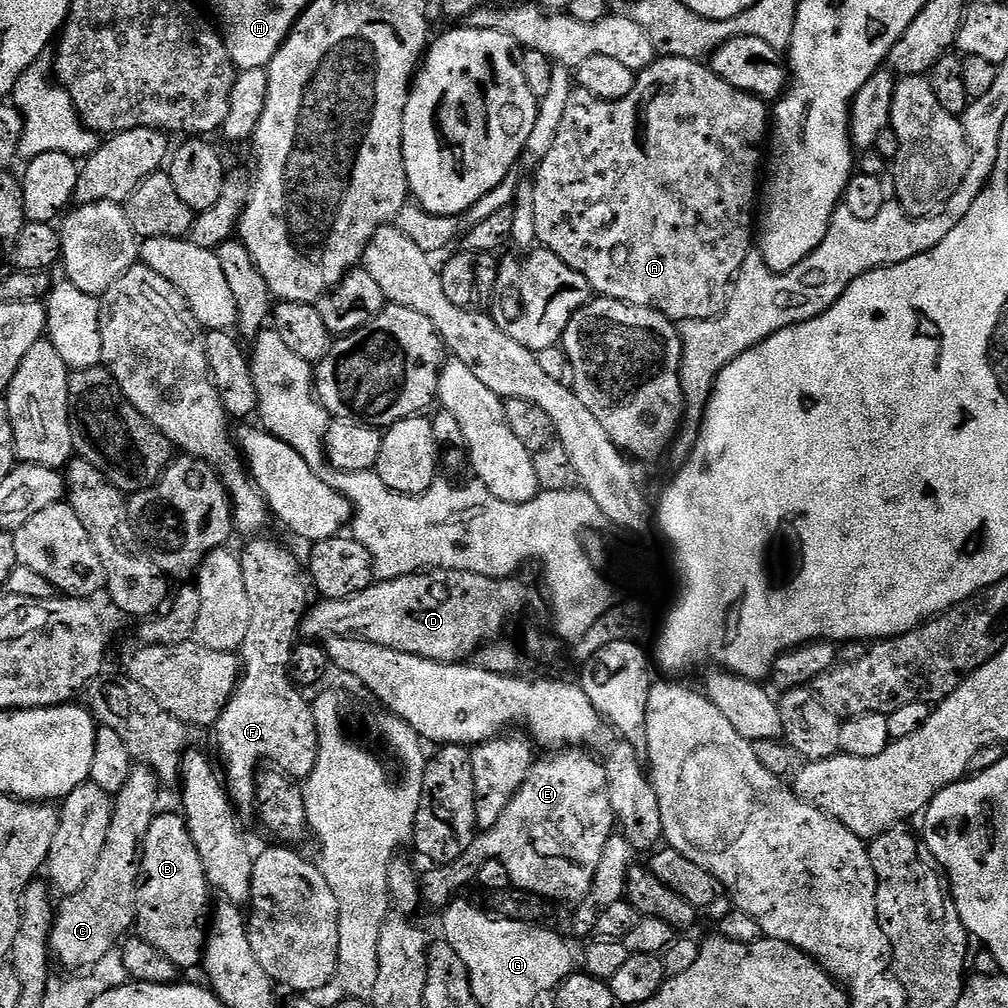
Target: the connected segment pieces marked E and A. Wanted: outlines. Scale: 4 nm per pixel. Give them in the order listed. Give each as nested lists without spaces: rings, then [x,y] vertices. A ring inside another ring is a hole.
[[[568,746],[563,750],[544,754],[532,765],[526,782],[510,798],[510,806],[502,810],[502,818],[494,822],[494,826],[481,831],[470,842],[462,858],[449,864],[429,867],[429,872],[419,877],[420,899],[423,907],[443,910],[461,895],[460,892],[468,883],[479,877],[482,866],[486,862],[497,860],[506,866],[506,874],[510,874],[513,885],[517,889],[532,892],[543,897],[545,901],[557,900],[560,904],[575,906],[586,894],[590,894],[590,886],[594,882],[594,874],[598,870],[598,862],[602,852],[606,850],[606,842],[614,835],[617,827],[616,815],[610,806],[610,794],[606,782],[606,770],[599,759],[595,760],[591,751],[580,746]]]
[[[673,56],[653,60],[649,68],[643,68],[637,75],[634,90],[630,90],[630,94],[626,94],[626,98],[621,100],[603,100],[594,94],[590,94],[590,90],[582,90],[579,86],[573,87],[570,98],[566,102],[566,115],[562,117],[562,126],[558,126],[558,138],[554,138],[554,146],[550,146],[546,158],[539,161],[538,167],[534,172],[534,175],[536,175],[534,177],[534,230],[536,231],[537,241],[547,248],[549,252],[552,252],[558,258],[562,258],[562,262],[566,262],[566,266],[570,266],[575,272],[582,274],[582,278],[586,278],[586,282],[590,282],[593,293],[599,294],[601,297],[610,300],[620,300],[624,304],[633,304],[639,308],[652,308],[673,322],[714,319],[714,317],[723,314],[725,308],[728,307],[728,297],[729,292],[732,290],[733,281],[740,273],[742,262],[754,248],[754,217],[758,212],[758,189],[762,184],[762,165],[766,160],[766,141],[769,139],[769,136],[769,105],[758,96],[752,96],[748,92],[743,92],[734,86],[730,86],[730,82],[718,78],[718,74],[714,74],[707,63],[699,60],[687,60],[687,58],[674,58]]]

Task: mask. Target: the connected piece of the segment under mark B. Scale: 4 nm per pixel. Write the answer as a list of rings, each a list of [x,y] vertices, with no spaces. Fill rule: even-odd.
[[[172,812],[165,814],[158,814],[154,818],[154,822],[150,822],[150,830],[144,839],[144,846],[140,854],[140,883],[136,886],[136,923],[134,925],[135,931],[138,933],[139,939],[150,942],[150,946],[154,946],[154,950],[162,950],[162,954],[166,954],[166,958],[170,958],[170,962],[174,962],[174,966],[178,970],[184,968],[201,967],[204,959],[204,942],[206,939],[206,921],[210,916],[210,904],[208,908],[208,892],[210,893],[210,885],[204,867],[202,866],[202,858],[198,858],[198,849],[194,847],[194,838],[190,838],[190,830],[188,829],[188,821],[184,819],[183,815]]]

